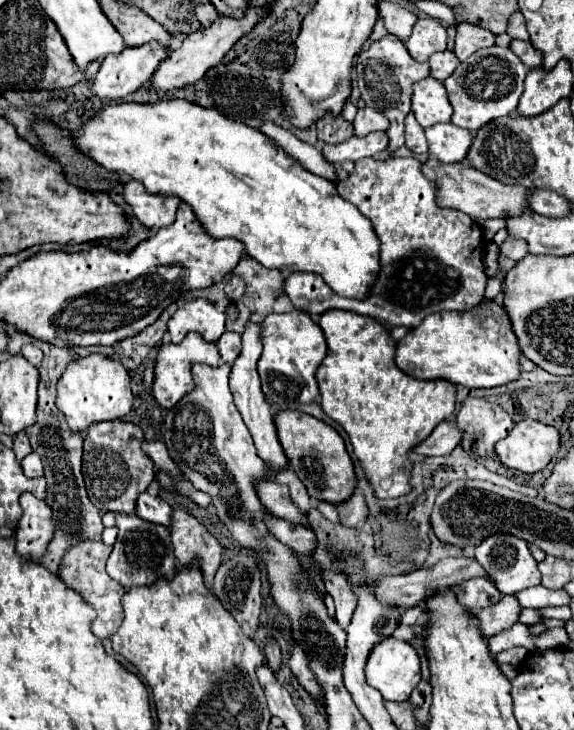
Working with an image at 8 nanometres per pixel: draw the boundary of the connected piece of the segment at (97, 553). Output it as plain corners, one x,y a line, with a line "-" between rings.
79,541
73,547
67,549
67,553
61,559
59,565
59,577
63,579
63,583
75,591
79,591
87,603
91,603
97,611
97,619
93,621
91,629
99,639
109,639
111,635
115,635
115,631
119,629
121,621
123,621
123,607
121,607
121,597
125,593
125,589
115,583
107,571
105,571
105,561
111,553
111,547
105,545
103,541

